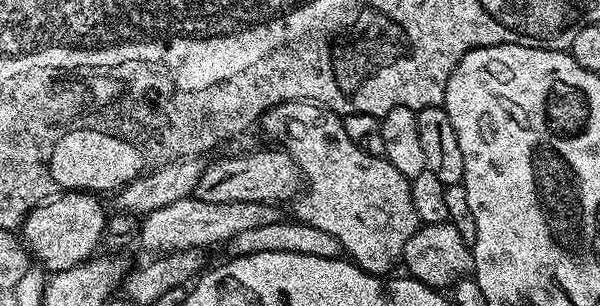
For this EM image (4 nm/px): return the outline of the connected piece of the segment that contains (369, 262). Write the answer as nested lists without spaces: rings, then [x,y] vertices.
[[[294,99],[291,103],[270,107],[261,117],[262,123],[264,133],[271,139],[279,138],[283,142],[280,143],[282,150],[291,154],[303,174],[305,190],[294,200],[294,218],[302,223],[311,223],[335,237],[362,271],[378,276],[390,272],[387,270],[403,258],[405,241],[409,241],[409,237],[413,237],[415,230],[421,226],[417,209],[413,209],[411,180],[397,173],[397,169],[393,169],[393,165],[382,155],[370,155],[357,149],[357,145],[349,141],[349,133],[345,133],[342,118],[318,103]]]

